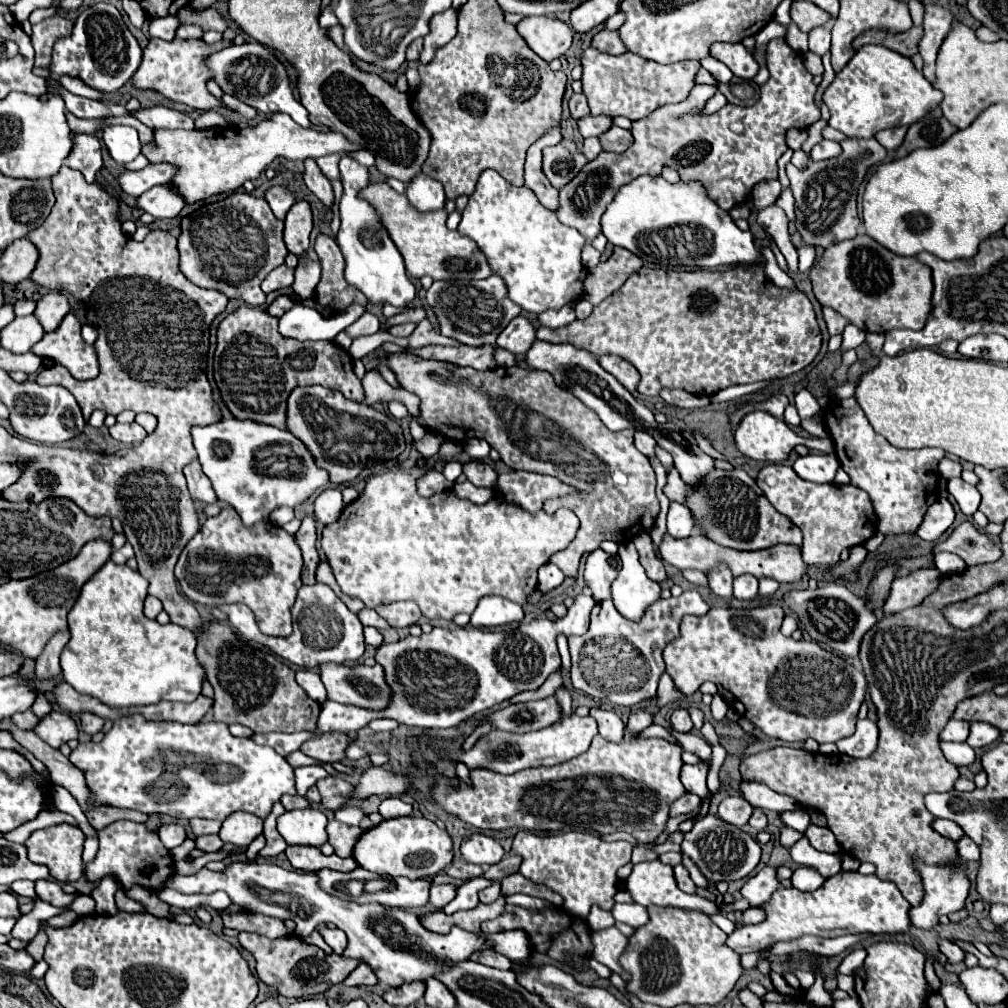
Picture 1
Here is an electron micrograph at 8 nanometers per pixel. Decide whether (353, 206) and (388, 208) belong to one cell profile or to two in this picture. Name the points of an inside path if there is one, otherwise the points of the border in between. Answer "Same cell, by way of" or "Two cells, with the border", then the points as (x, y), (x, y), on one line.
Two cells, with the border (371, 183), (369, 187), (366, 187), (361, 192), (361, 198), (373, 204), (378, 210), (384, 227), (387, 227), (391, 240), (397, 247)

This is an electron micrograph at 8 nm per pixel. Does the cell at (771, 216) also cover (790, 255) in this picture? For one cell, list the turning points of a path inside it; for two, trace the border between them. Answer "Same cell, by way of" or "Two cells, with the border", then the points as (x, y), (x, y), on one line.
Same cell, by way of (782, 234)

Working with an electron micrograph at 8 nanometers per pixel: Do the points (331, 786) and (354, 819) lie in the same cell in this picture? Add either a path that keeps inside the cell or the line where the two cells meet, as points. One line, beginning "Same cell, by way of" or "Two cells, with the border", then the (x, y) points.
Two cells, with the border (335, 811), (343, 808), (343, 806), (348, 804)

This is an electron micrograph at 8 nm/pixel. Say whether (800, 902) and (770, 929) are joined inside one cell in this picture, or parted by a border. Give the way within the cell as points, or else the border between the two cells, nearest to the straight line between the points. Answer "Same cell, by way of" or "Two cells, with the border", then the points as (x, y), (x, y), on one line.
Same cell, by way of (788, 919)

